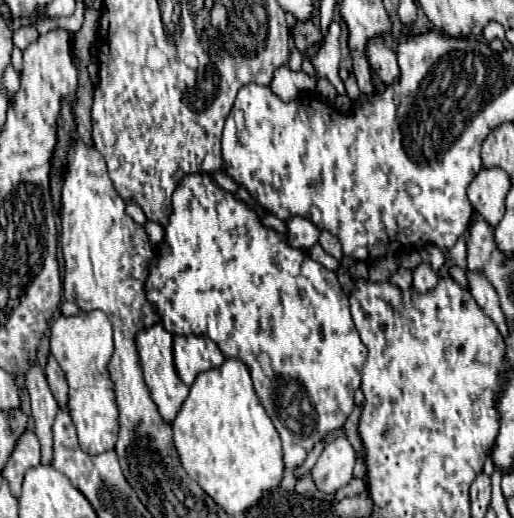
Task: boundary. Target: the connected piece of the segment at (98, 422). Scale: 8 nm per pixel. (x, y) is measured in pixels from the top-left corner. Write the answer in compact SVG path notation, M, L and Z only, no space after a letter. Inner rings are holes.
M81 313L77 317L53 317L51 323L51 355L65 371L69 383L69 415L75 421L79 445L89 455L99 455L115 447L117 441L117 407L107 363L113 353L111 323L105 313Z

